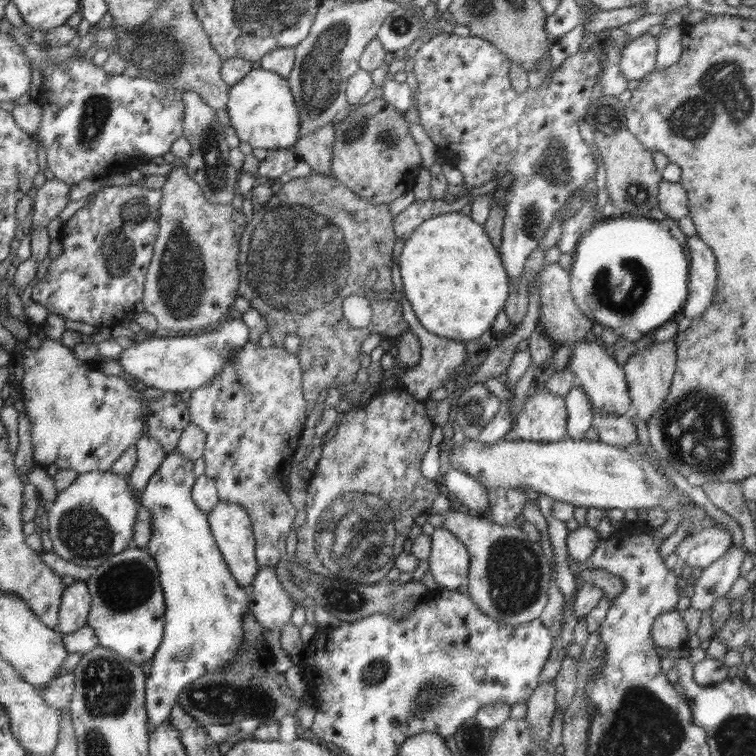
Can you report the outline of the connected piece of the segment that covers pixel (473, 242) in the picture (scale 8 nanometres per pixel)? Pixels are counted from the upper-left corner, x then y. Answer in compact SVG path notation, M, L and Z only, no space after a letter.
M459 210L428 218L428 220L424 220L418 228L415 228L414 232L410 235L410 238L404 241L402 253L399 258L399 267L402 282L404 284L404 293L406 293L406 299L410 301L412 310L414 311L416 318L418 318L419 323L428 330L428 332L452 340L464 341L467 343L470 340L480 338L486 330L492 330L492 323L494 322L496 315L505 307L506 299L510 296L508 273L504 268L503 260L501 259L499 251L496 250L496 247L491 243L491 238L486 234L483 225L474 222L474 219L470 218L470 215L462 215Z

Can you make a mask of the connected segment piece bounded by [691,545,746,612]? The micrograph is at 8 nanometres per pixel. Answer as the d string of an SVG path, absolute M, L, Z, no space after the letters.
M732 545L718 561L712 562L695 583L695 593L691 598L691 606L698 610L712 607L712 603L720 596L727 596L740 576L740 567L744 561L746 549Z

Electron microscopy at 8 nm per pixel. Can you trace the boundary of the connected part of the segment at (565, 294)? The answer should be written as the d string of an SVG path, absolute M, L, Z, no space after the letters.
M559 262L549 263L538 272L539 286L537 291L540 297L539 320L546 334L556 340L559 347L570 347L585 338L596 323L588 318L573 299L571 292L570 272L564 270Z

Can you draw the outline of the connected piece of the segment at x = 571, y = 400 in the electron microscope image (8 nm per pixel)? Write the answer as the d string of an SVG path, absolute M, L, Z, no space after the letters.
M578 383L574 384L564 399L567 408L567 437L582 440L586 431L591 427L593 404Z

